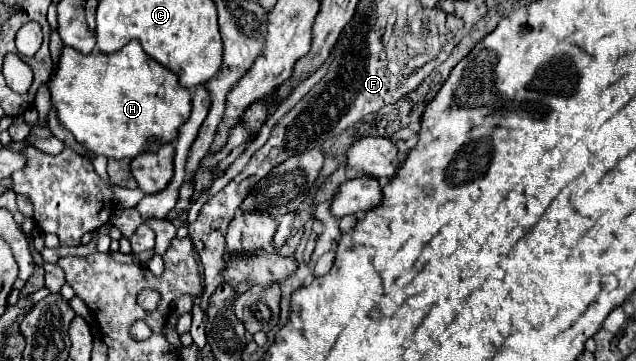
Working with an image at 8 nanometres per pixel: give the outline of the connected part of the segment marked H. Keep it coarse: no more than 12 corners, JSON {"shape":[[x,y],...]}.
{"shape":[[131,40],[63,46],[61,126],[93,154],[173,142],[189,90]]}

